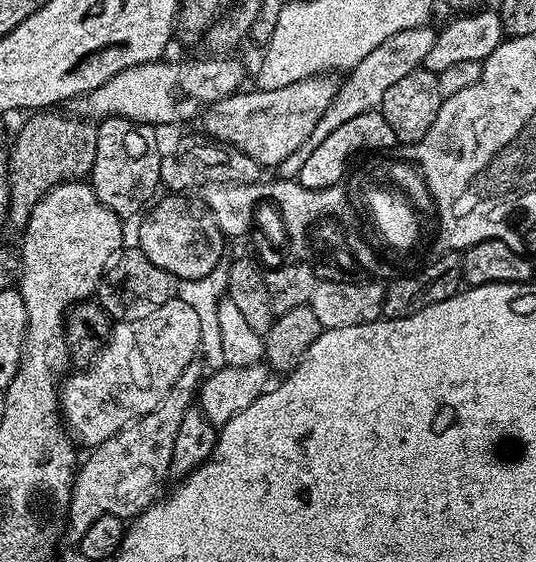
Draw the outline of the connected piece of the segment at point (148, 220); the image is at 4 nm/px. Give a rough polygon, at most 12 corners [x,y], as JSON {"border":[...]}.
{"border":[[158,201],[136,245],[178,280],[207,277],[225,235],[208,213]]}

